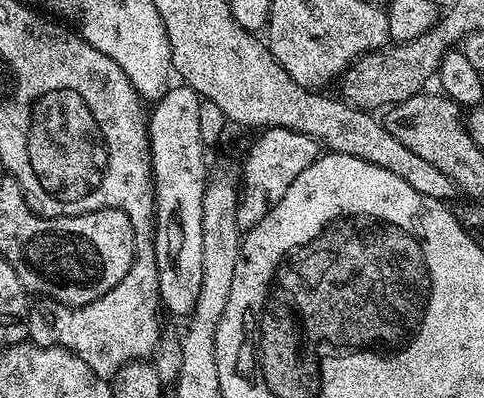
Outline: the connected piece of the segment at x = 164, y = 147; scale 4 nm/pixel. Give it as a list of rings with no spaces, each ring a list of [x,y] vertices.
[[[187,87],[169,88],[168,92],[155,102],[153,111],[147,118],[148,132],[150,134],[150,148],[152,151],[152,175],[154,178],[154,192],[156,194],[156,262],[158,263],[158,283],[160,284],[160,299],[165,310],[168,309],[172,313],[184,313],[184,315],[191,314],[196,307],[196,300],[198,293],[202,287],[202,195],[204,194],[204,187],[206,184],[206,169],[204,173],[204,153],[206,153],[206,146],[200,141],[197,136],[187,136],[191,131],[190,127],[190,109],[193,108],[192,101],[197,98],[196,92]]]

